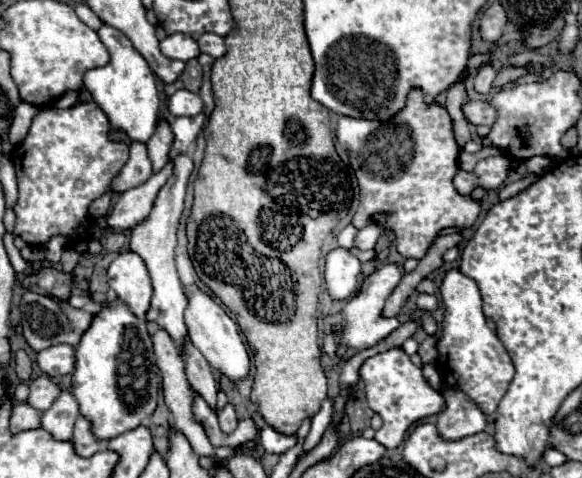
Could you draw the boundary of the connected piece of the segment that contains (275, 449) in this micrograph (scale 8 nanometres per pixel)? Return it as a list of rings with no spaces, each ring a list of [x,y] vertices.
[[[266,425],[258,431],[258,443],[264,447],[266,453],[278,453],[280,455],[280,453],[288,451],[290,447],[294,447],[296,437],[294,435],[292,437],[282,435],[282,433],[274,431],[270,425]]]

